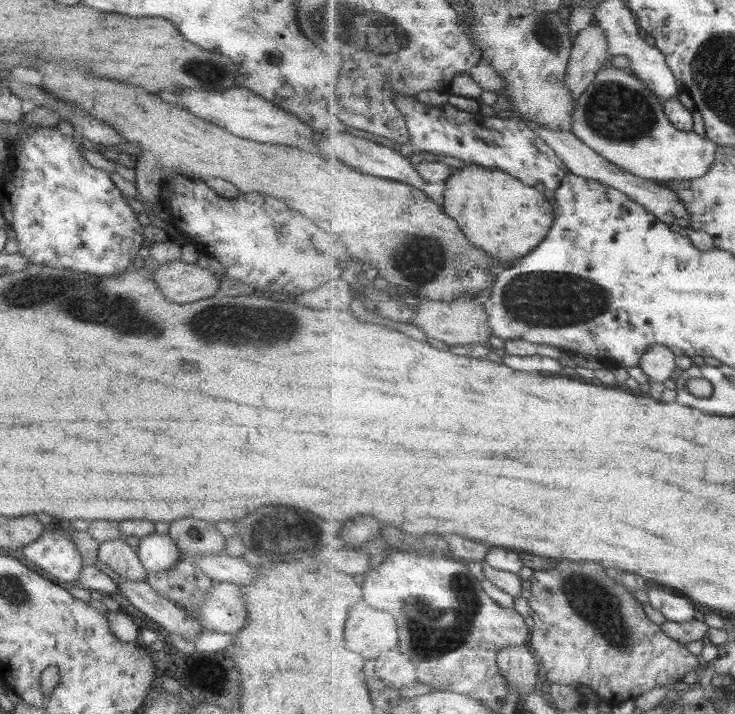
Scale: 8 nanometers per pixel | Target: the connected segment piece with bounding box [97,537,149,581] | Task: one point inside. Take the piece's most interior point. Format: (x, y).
(116, 554)

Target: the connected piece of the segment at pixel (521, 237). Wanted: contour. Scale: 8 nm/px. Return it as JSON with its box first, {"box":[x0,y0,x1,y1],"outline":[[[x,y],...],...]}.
{"box":[444,165,556,267],"outline":[[[480,165],[458,168],[447,180],[444,208],[462,224],[472,244],[485,250],[495,261],[513,267],[547,239],[556,222],[556,203],[550,202],[542,187],[528,186],[508,172]]]}

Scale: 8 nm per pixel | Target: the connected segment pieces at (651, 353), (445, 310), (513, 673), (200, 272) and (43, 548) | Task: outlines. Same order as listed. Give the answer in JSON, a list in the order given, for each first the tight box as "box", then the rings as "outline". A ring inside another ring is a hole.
[{"box":[641,345,676,382],"outline":[[[654,345],[644,355],[641,367],[650,375],[651,380],[666,382],[676,372],[676,353],[670,347]]]},{"box":[413,300,495,346],"outline":[[[428,300],[416,313],[413,324],[425,332],[426,336],[444,341],[449,346],[454,344],[468,346],[482,344],[482,342],[487,344],[495,335],[486,305],[472,300],[464,302]]]},{"box":[499,645,540,689],"outline":[[[510,645],[499,656],[500,668],[503,675],[508,679],[509,688],[516,689],[539,689],[540,666],[537,655],[531,647]]]},{"box":[153,259,223,305],"outline":[[[180,259],[160,265],[153,276],[162,294],[170,302],[182,305],[214,297],[223,292],[223,280],[209,269]]]},{"box":[22,526,85,582],"outline":[[[67,526],[44,530],[40,539],[24,546],[22,552],[26,560],[64,582],[78,580],[85,566]]]}]

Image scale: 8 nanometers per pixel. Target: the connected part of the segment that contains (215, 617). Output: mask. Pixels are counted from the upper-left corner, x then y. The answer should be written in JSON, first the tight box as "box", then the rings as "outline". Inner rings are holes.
{"box":[197,581,248,635],"outline":[[[215,581],[208,597],[197,611],[203,630],[237,635],[248,621],[248,610],[241,586]]]}

